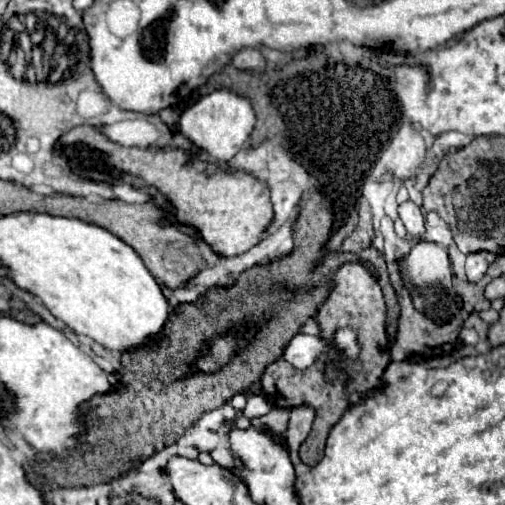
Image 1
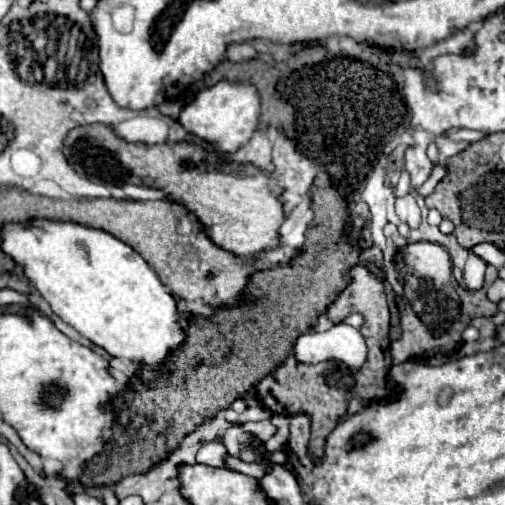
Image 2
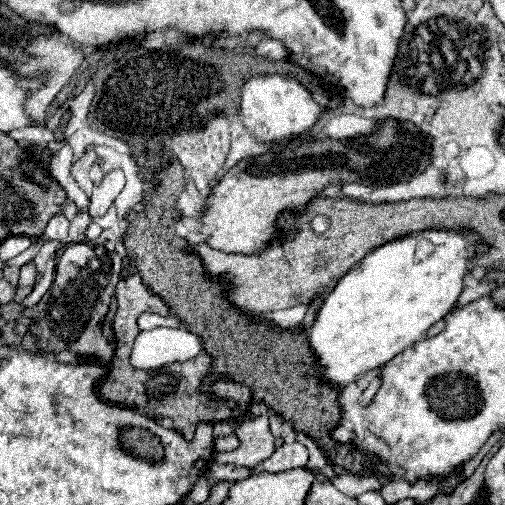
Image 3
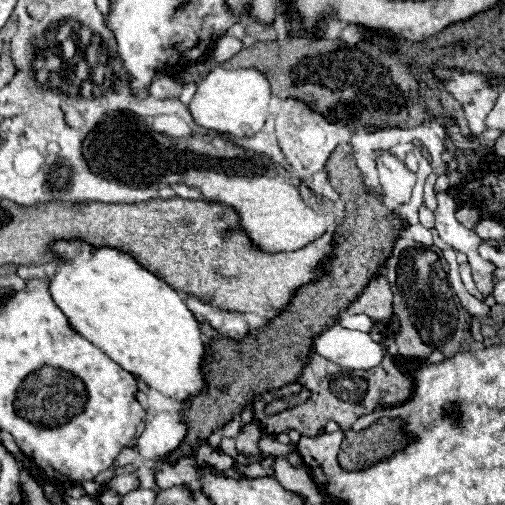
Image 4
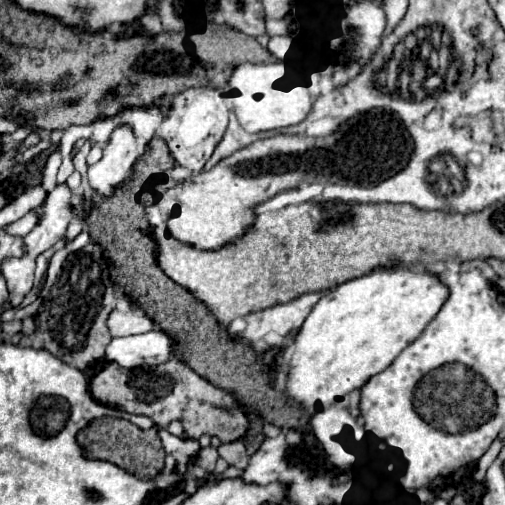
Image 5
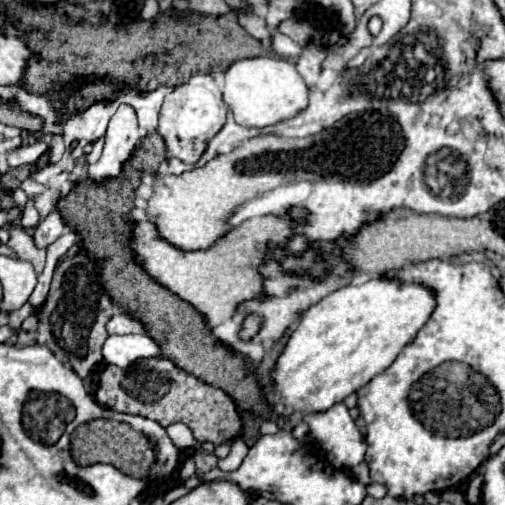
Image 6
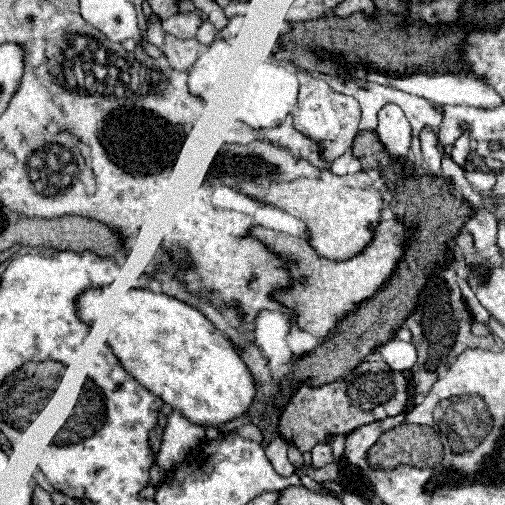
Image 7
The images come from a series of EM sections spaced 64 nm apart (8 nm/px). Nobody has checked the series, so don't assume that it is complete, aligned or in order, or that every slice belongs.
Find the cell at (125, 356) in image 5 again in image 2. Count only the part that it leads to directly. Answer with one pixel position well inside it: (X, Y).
(342, 343)

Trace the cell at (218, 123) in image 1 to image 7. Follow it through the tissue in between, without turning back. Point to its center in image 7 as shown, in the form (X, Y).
(264, 94)

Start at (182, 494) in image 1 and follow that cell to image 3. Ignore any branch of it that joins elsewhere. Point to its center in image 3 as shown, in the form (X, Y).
(260, 499)

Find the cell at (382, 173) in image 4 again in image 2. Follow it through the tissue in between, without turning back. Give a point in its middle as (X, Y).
(406, 207)

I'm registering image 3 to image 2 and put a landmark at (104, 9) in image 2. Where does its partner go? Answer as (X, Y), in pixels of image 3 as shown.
(400, 9)

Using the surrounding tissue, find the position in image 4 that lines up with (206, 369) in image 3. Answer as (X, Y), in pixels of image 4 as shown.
(298, 369)

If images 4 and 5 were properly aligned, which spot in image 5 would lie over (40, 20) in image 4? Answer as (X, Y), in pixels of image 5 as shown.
(464, 20)

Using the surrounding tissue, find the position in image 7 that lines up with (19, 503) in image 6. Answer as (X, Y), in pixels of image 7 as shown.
(488, 504)

